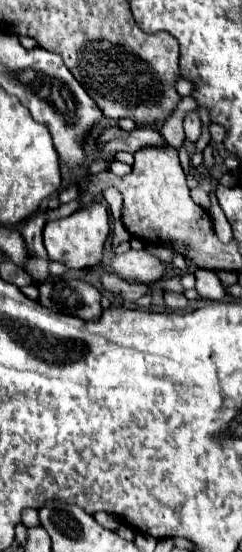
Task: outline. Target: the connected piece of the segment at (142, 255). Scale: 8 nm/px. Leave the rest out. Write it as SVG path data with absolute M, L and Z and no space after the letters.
M145 248L143 250L129 250L121 256L115 256L111 262L113 270L129 280L129 282L141 282L141 284L151 284L163 278L165 274L165 262L149 254Z

